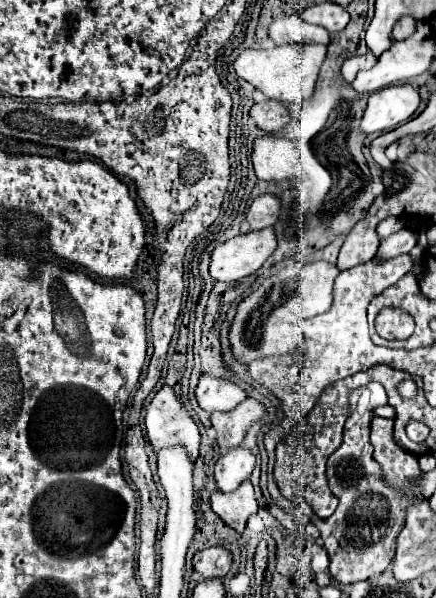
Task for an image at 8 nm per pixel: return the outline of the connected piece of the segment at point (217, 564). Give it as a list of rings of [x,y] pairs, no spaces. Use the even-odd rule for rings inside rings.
[[[207,547],[193,555],[193,569],[203,577],[225,577],[233,563],[233,555],[225,547]]]

